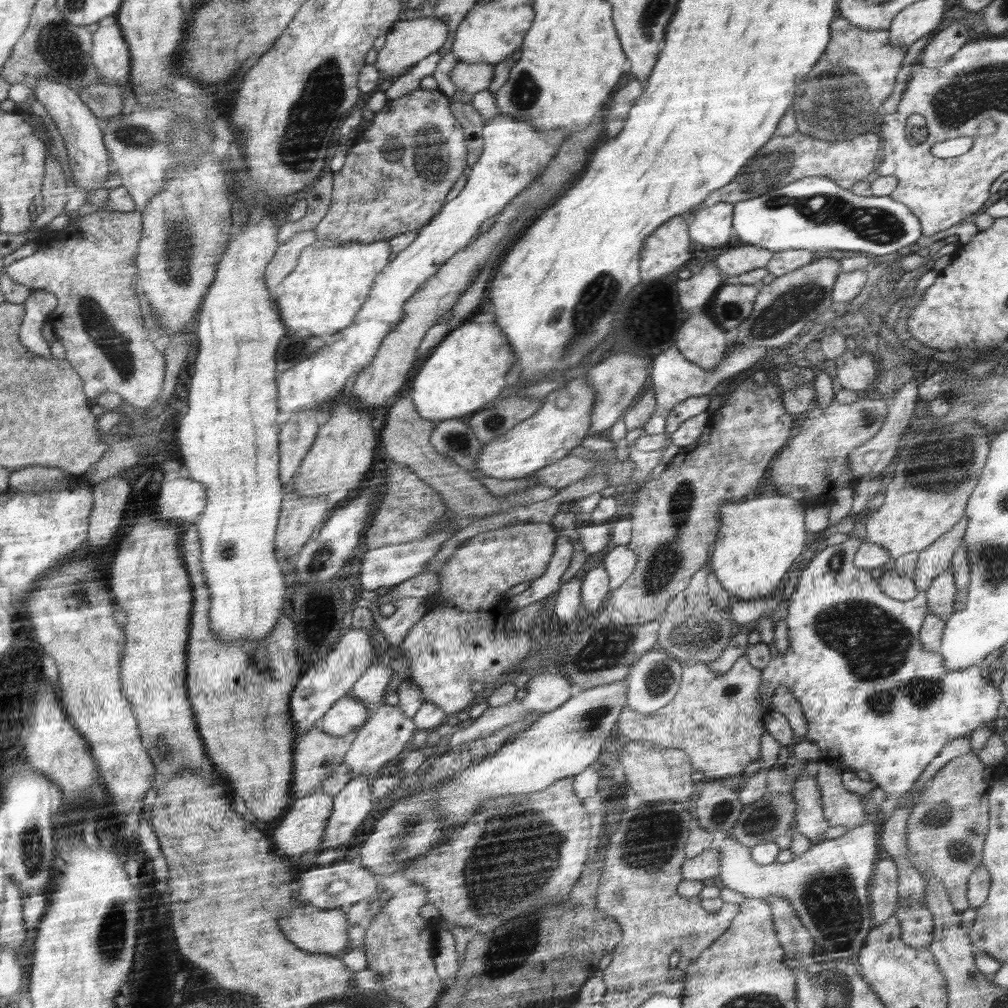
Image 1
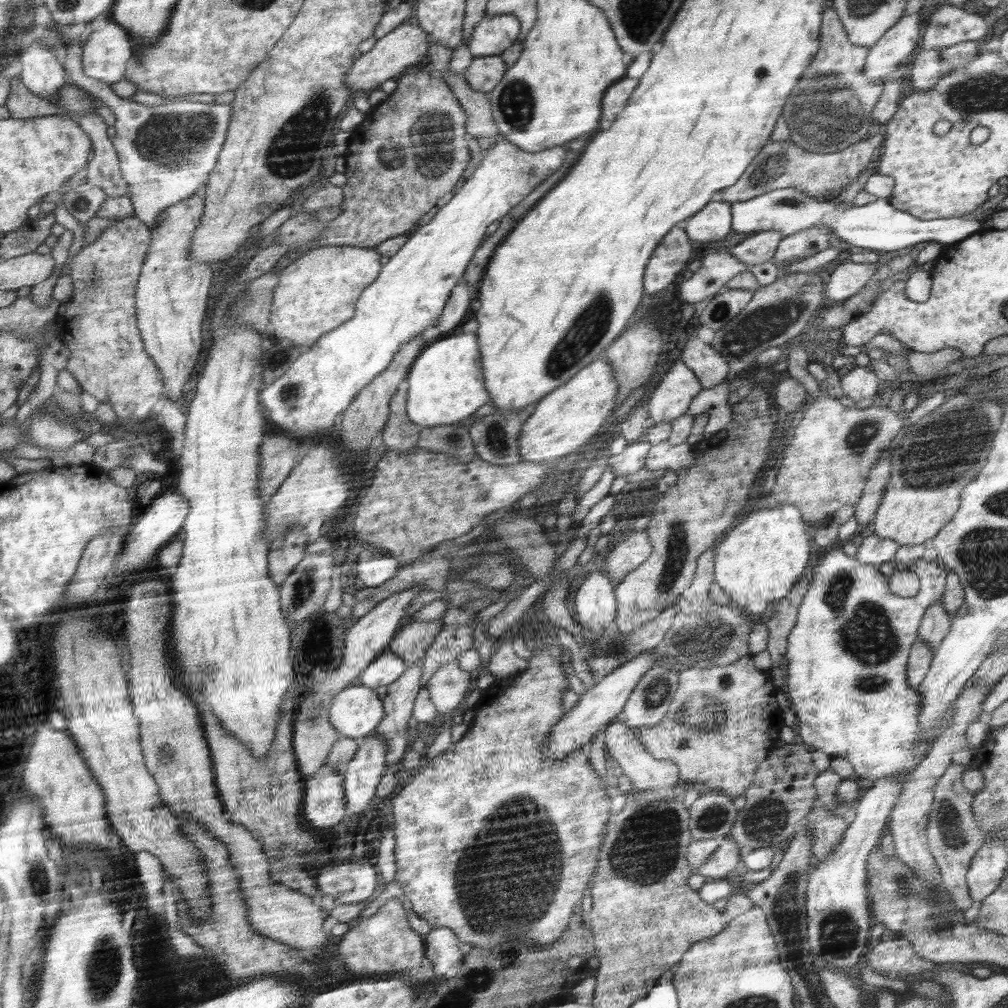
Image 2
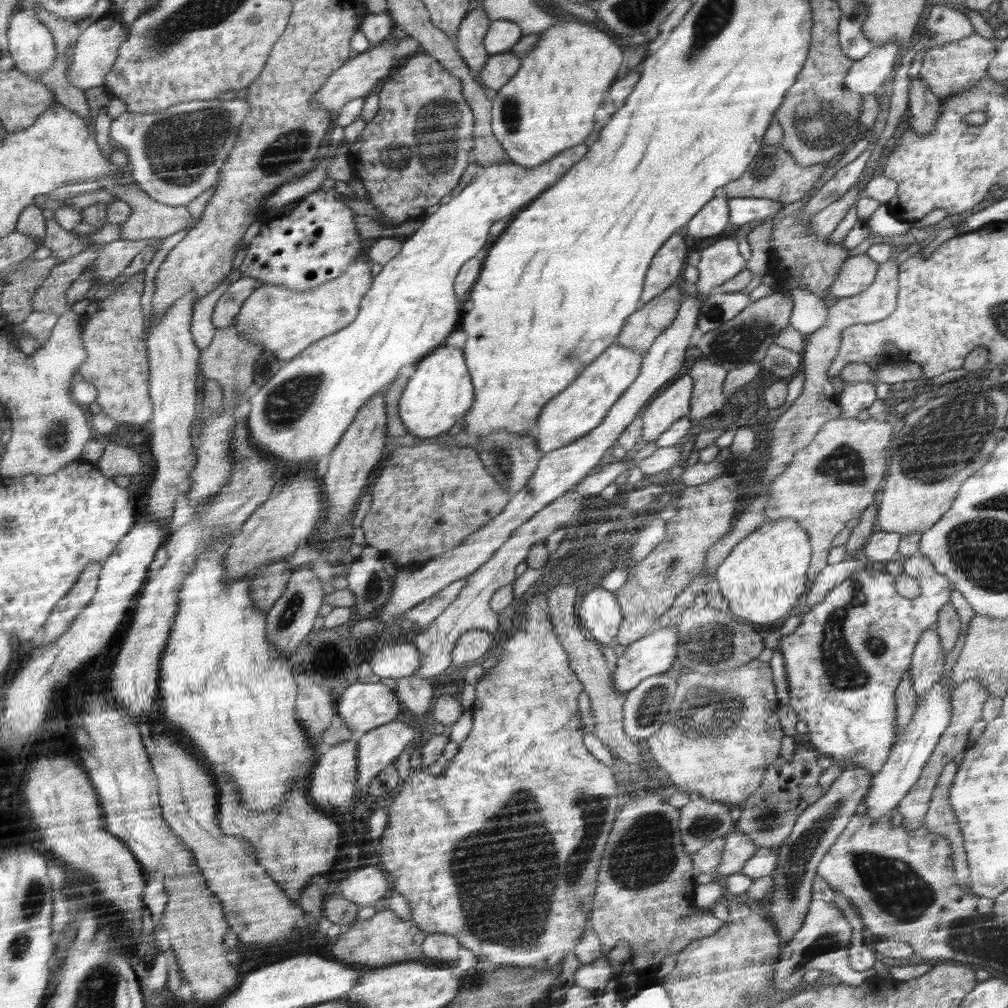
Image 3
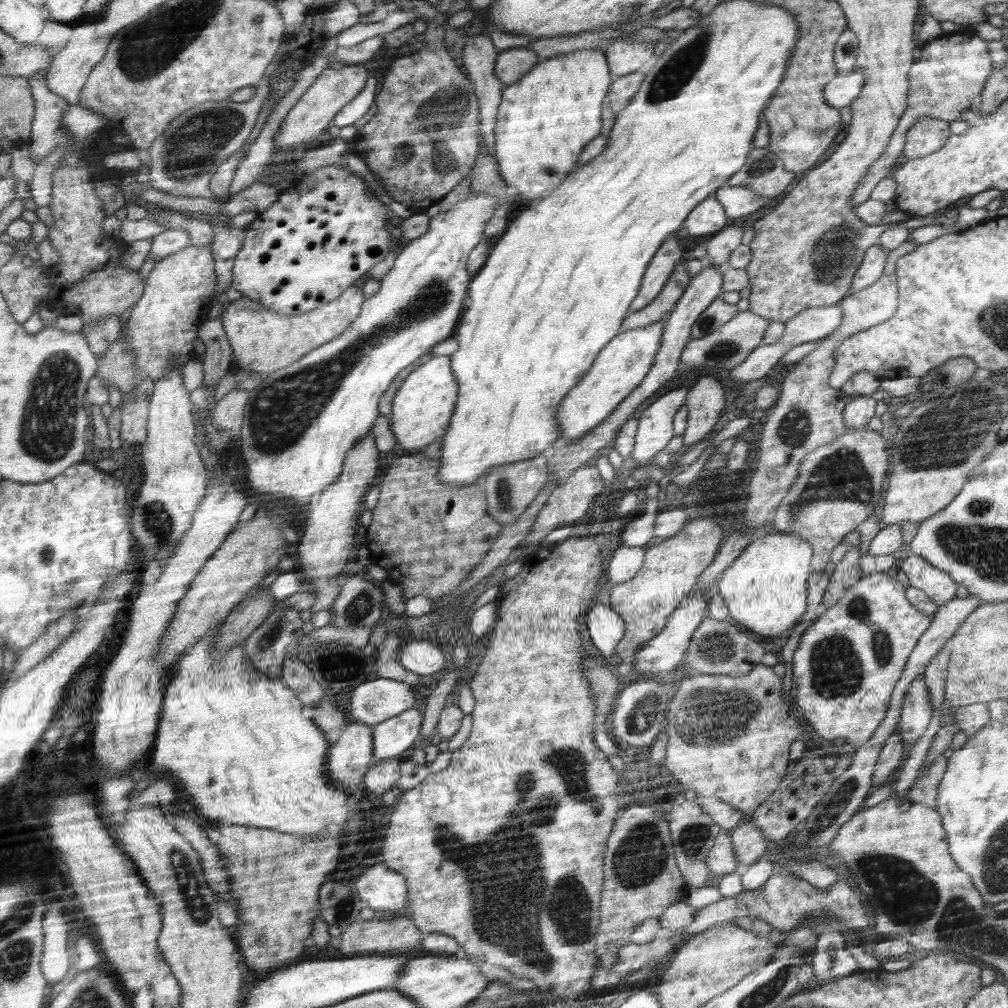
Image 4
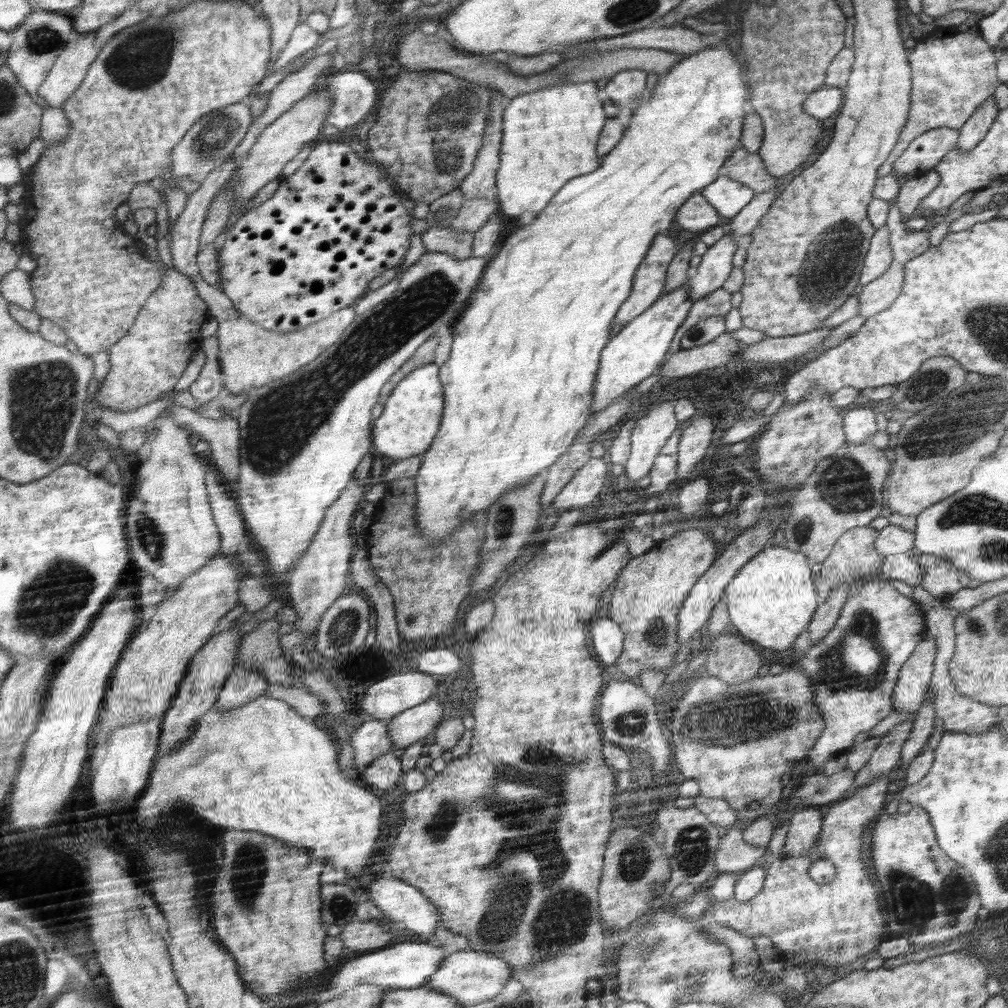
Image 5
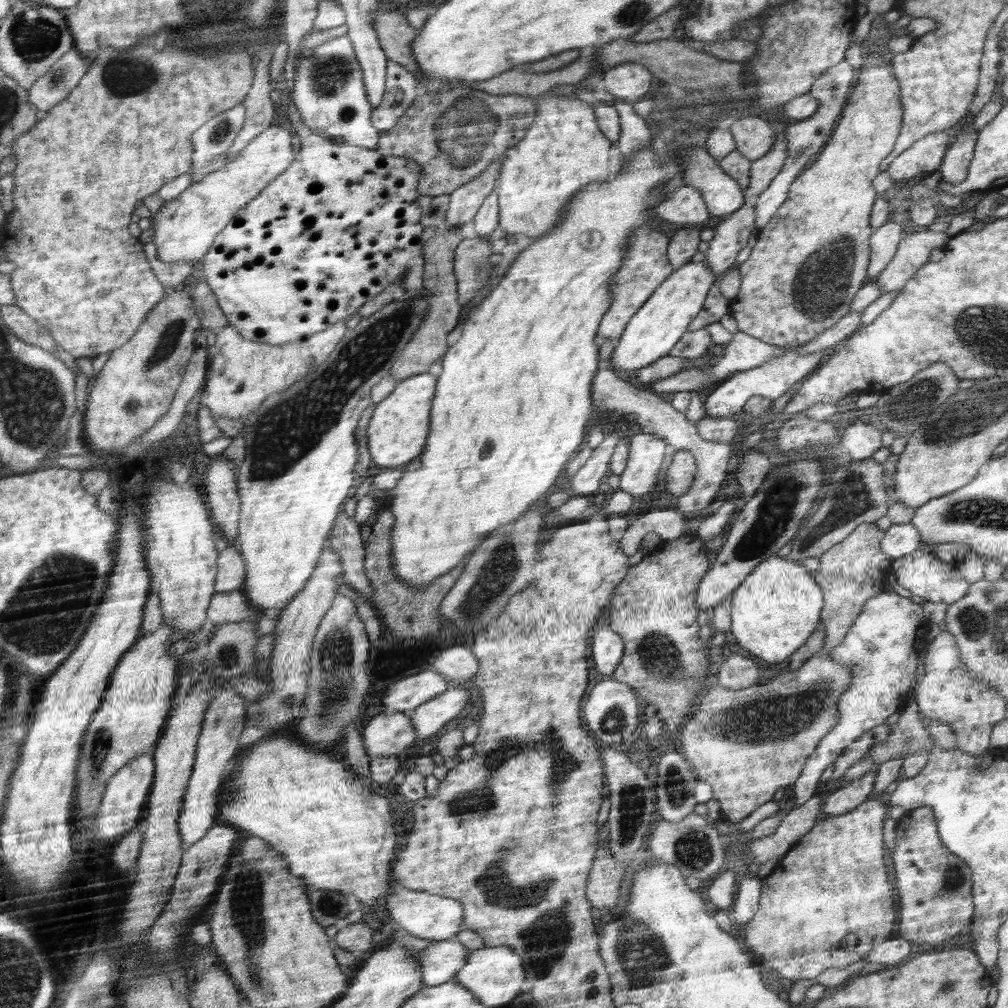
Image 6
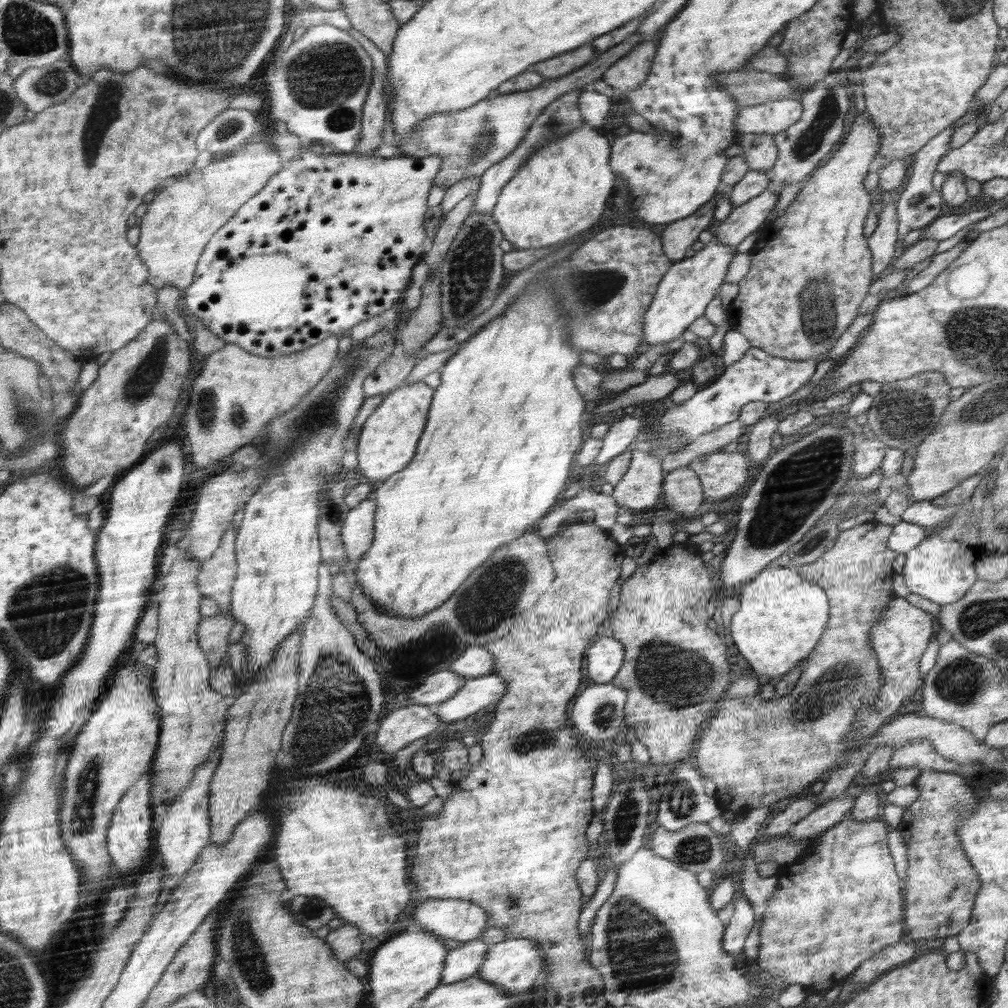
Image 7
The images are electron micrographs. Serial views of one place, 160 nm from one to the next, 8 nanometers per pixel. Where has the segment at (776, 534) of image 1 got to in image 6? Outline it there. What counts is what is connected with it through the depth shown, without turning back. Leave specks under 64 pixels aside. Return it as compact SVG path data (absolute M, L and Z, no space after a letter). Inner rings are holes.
M772 556L743 580L731 594L730 632L744 650L765 660L781 663L807 643L824 606L822 587L800 566L800 562Z

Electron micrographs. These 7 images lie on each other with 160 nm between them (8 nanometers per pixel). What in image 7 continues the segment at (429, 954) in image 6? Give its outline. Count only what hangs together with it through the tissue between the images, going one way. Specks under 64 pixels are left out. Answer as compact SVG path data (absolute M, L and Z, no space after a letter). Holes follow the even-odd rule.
M474 939L462 942L460 947L449 951L441 984L452 984L476 975L487 958L490 945Z

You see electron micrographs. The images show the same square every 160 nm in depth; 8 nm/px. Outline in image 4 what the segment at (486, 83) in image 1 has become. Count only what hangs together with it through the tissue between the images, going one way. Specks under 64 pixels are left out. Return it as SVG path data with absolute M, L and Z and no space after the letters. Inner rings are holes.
M518 47L500 53L496 62L496 76L504 85L510 85L523 78L539 64L540 56L532 49Z

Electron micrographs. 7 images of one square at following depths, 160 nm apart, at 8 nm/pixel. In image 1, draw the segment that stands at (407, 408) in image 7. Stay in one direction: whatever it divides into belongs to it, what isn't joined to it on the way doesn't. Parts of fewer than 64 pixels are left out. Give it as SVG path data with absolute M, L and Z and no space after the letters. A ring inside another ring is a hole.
M469 319L449 331L423 360L408 392L422 418L433 422L456 419L492 402L506 386L506 374L514 363L515 356L498 324Z

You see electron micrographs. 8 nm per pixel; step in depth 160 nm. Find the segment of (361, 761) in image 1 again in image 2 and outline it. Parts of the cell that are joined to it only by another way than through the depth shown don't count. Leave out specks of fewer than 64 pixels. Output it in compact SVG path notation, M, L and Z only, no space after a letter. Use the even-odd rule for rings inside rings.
M422 660L420 663L407 668L392 684L388 685L385 698L382 700L384 705L384 719L380 722L378 729L372 736L378 736L386 744L386 765L398 764L409 750L412 743L413 731L409 730L409 720L412 718L413 702L416 695L420 692L420 681L422 680Z

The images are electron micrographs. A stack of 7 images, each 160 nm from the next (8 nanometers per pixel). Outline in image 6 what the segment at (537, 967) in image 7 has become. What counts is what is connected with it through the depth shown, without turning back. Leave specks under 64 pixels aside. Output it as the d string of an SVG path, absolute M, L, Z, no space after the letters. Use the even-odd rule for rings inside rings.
M507 946L482 947L475 951L470 951L467 964L459 972L454 981L463 987L470 989L472 996L476 997L482 1004L500 1006L518 996L518 990L524 982L527 974L524 974L524 964L521 956Z

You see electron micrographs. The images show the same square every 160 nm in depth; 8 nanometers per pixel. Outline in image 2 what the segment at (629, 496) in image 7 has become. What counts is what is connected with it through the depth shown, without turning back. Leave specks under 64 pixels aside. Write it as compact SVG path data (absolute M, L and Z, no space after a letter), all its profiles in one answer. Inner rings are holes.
M676 354L657 389L648 400L646 430L659 422L671 422L686 414L693 399L702 390L693 369Z

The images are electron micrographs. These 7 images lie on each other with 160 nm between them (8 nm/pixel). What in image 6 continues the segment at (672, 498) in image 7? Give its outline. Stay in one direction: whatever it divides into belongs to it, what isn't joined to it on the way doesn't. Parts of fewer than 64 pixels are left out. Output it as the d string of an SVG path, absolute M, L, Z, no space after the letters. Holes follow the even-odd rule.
M689 450L674 452L672 462L663 478L670 494L676 498L687 494L695 482L696 463L695 456Z

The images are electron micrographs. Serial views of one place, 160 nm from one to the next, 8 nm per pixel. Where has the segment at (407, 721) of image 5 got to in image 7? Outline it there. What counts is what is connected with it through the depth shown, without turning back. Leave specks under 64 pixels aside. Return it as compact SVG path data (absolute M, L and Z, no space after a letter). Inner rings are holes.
M494 674L467 679L452 698L429 707L442 726L457 722L462 724L474 713L490 704L497 704L505 695L507 688L504 686L506 686L505 680Z

